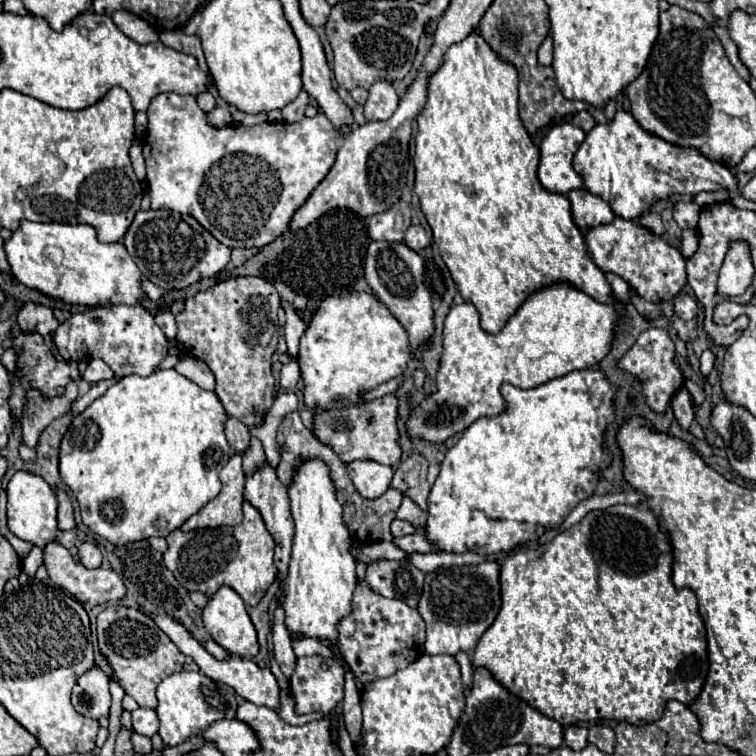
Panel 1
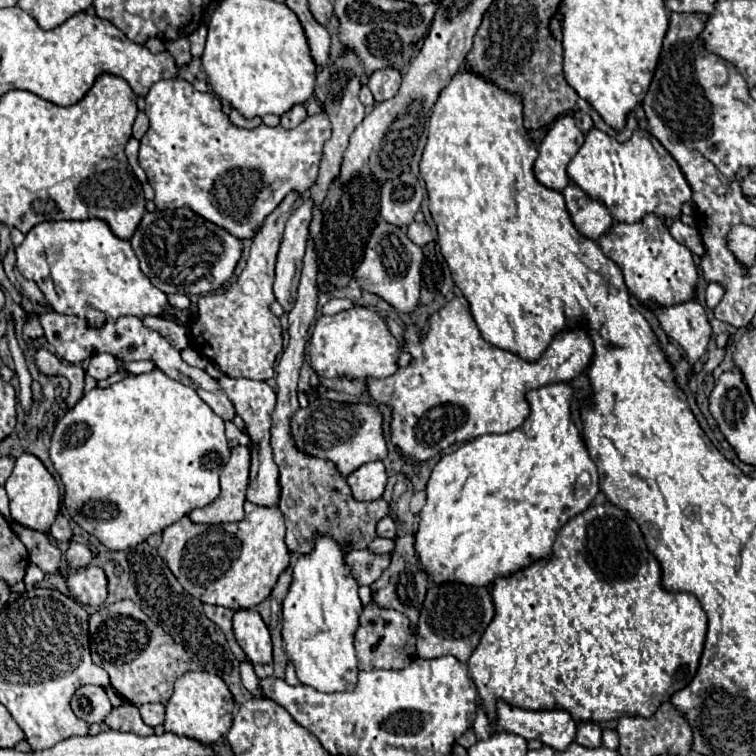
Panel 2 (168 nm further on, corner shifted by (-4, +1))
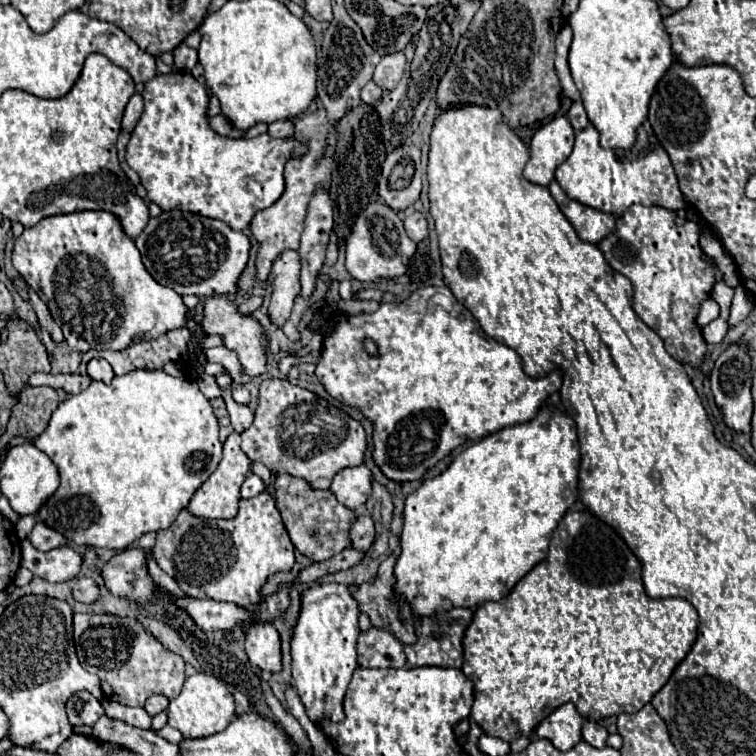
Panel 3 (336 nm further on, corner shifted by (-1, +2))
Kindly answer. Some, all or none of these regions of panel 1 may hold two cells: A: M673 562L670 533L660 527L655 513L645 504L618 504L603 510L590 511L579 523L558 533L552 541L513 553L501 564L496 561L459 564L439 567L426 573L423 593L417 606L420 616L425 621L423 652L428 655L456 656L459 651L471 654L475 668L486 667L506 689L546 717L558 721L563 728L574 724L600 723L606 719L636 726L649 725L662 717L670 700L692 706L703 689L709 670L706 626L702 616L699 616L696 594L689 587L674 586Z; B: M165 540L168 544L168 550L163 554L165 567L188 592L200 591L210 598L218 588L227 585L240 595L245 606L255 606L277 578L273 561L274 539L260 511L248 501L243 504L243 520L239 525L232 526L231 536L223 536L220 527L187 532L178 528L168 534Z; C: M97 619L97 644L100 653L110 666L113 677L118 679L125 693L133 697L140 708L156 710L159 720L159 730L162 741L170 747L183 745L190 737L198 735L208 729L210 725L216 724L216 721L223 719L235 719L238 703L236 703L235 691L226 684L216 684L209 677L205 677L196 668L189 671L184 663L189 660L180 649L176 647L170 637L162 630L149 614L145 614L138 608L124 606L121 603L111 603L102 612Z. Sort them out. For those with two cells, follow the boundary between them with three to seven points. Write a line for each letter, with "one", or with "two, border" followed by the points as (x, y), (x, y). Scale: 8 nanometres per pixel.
A: two, border (501, 564), (499, 585), (502, 603), (498, 614), (479, 637), (471, 654)
B: one
C: two, border (187, 668), (168, 674), (156, 686), (154, 691), (156, 709)

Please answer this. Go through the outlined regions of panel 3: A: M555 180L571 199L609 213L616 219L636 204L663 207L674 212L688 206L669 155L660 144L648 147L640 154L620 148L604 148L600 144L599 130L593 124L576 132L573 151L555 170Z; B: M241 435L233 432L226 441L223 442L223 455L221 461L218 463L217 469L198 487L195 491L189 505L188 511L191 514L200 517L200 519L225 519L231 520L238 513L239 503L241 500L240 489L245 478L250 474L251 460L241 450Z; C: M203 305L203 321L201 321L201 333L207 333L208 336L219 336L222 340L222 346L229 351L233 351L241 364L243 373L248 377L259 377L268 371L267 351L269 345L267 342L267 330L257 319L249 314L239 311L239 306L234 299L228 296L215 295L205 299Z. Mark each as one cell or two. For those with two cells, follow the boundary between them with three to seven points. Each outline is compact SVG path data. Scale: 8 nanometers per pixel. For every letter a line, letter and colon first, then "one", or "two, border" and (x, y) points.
A: one
B: one
C: one

